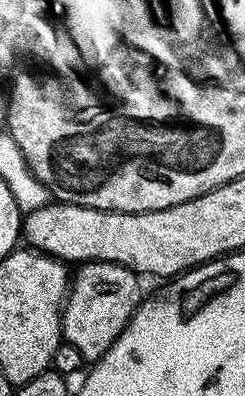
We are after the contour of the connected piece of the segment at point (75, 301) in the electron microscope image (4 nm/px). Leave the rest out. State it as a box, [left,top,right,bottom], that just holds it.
[62,261,144,362]

